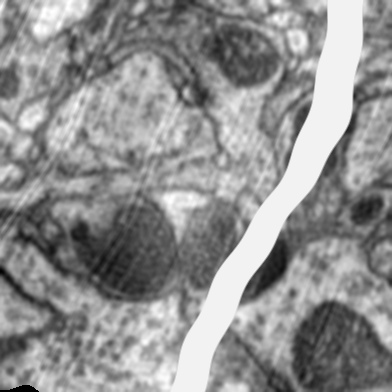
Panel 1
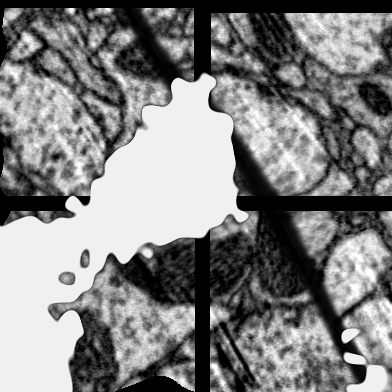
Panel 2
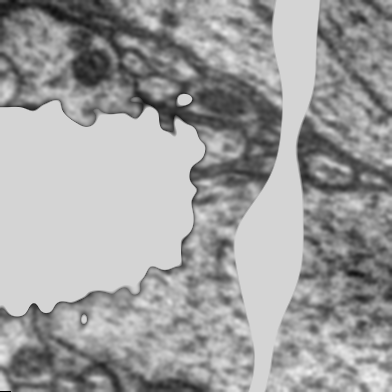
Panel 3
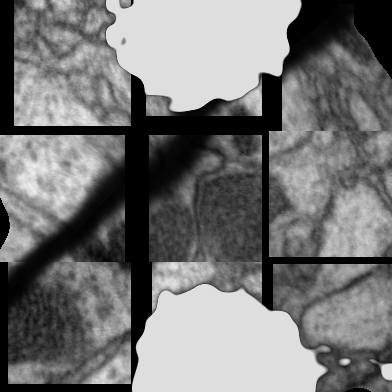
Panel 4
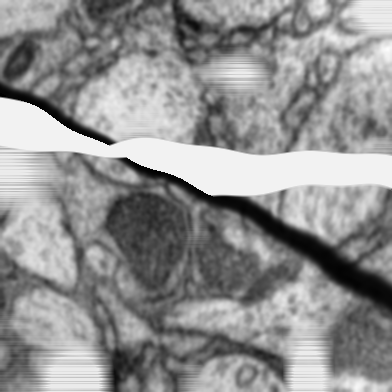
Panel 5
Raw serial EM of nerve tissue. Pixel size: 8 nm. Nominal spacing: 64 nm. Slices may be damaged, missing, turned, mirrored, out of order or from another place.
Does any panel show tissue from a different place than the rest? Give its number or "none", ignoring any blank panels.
3

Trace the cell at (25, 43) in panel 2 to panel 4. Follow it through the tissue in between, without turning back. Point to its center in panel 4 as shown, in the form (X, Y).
(43, 48)

